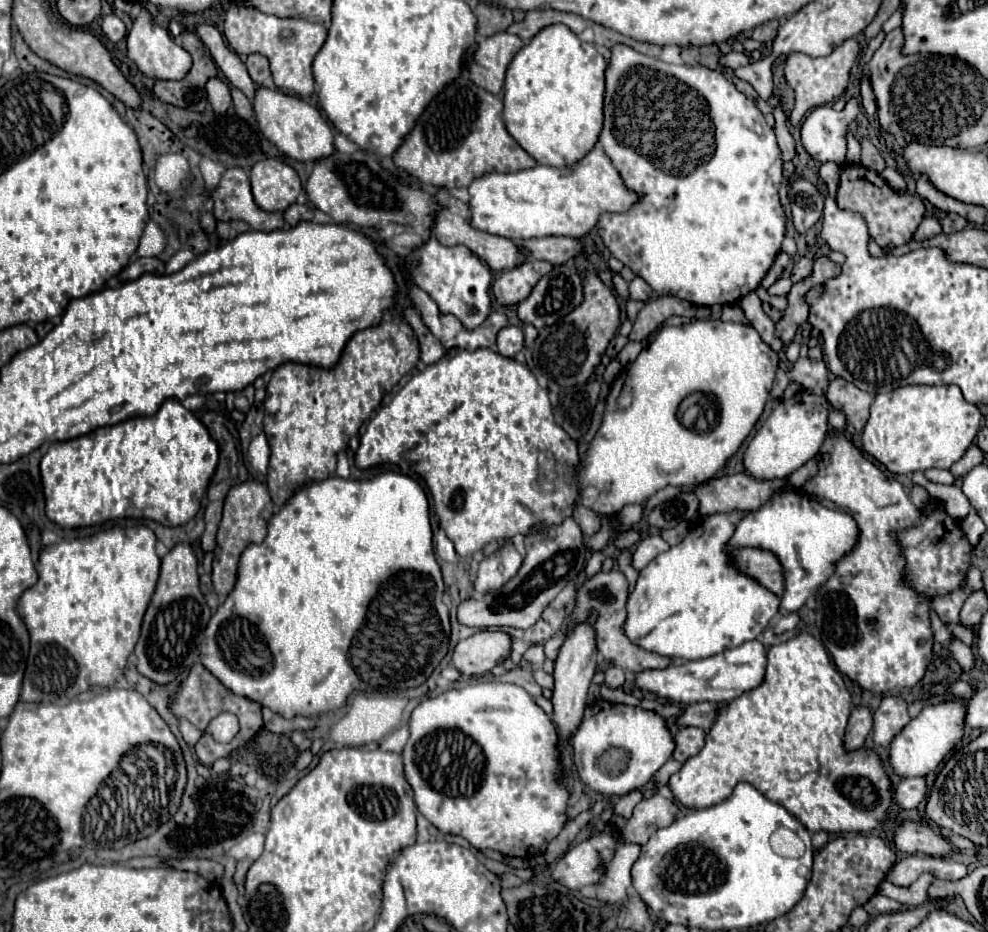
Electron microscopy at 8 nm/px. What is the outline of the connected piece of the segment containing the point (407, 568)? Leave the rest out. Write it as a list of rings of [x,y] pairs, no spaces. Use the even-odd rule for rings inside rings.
[[[383,471],[371,479],[341,479],[333,475],[323,481],[313,481],[297,489],[283,505],[283,509],[271,515],[265,541],[259,545],[249,545],[243,551],[239,559],[235,589],[227,595],[225,603],[219,605],[217,613],[211,617],[211,625],[207,625],[207,631],[203,633],[201,663],[235,695],[257,701],[259,705],[269,707],[271,711],[287,719],[295,715],[309,717],[309,715],[341,709],[349,693],[353,691],[387,693],[393,689],[417,687],[433,673],[433,669],[445,657],[449,647],[451,627],[449,627],[449,609],[443,603],[443,591],[445,591],[445,585],[443,585],[441,569],[435,561],[433,543],[431,543],[429,503],[421,485],[409,475],[395,473],[395,471]],[[359,635],[363,637],[363,641],[355,643],[353,639],[357,639]]]

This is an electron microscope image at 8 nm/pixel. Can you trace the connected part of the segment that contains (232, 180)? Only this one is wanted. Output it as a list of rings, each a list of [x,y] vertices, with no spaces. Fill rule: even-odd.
[[[231,167],[221,175],[221,183],[211,191],[211,199],[217,221],[241,219],[255,231],[275,231],[285,225],[283,213],[267,213],[255,205],[249,177],[241,167]]]

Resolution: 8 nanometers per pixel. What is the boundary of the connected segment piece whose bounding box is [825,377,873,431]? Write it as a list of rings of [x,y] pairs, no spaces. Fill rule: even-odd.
[[[835,377],[829,383],[827,389],[827,401],[845,413],[847,421],[857,429],[863,431],[867,419],[869,419],[869,407],[873,403],[873,395],[861,391],[859,387],[855,387],[853,383],[845,381],[843,377]]]

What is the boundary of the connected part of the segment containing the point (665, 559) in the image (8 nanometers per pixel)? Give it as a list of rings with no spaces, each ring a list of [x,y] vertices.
[[[733,511],[727,515],[709,515],[691,527],[687,537],[671,547],[667,553],[657,555],[639,575],[635,589],[627,599],[627,619],[623,625],[625,635],[637,643],[645,651],[653,651],[671,659],[705,659],[725,649],[739,647],[745,641],[757,639],[771,619],[777,615],[779,597],[771,595],[771,591],[763,591],[759,583],[751,583],[751,579],[743,579],[743,575],[735,575],[731,567],[727,567],[727,551],[725,543],[731,539],[743,511]]]

